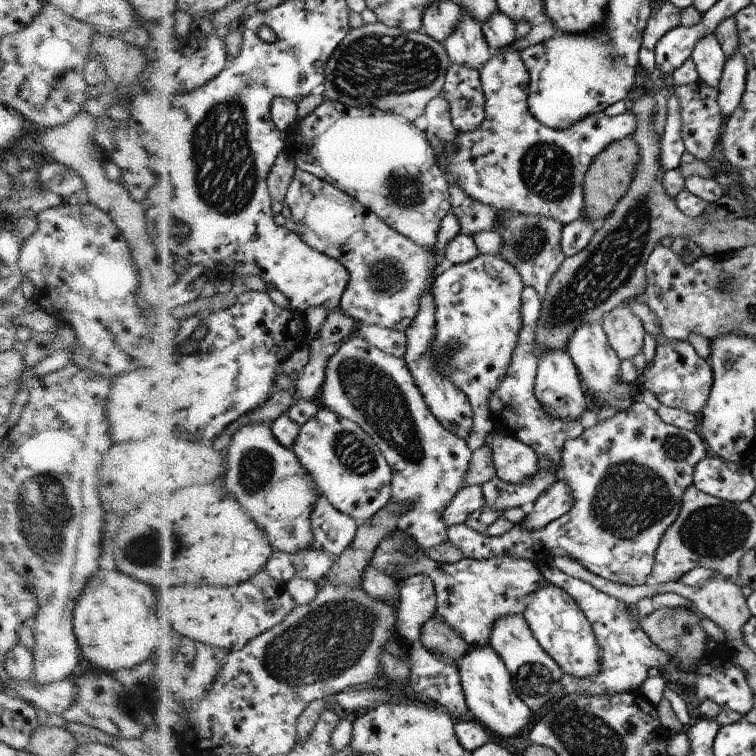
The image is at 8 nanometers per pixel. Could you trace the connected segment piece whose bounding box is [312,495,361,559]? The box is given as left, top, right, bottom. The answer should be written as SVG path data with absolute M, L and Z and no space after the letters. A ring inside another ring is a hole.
M324 495L316 506L312 521L317 543L335 559L342 556L354 544L361 527L359 521L338 510Z

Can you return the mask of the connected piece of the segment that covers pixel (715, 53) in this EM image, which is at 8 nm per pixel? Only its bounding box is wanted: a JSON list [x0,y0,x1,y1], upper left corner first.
[690,34,726,91]

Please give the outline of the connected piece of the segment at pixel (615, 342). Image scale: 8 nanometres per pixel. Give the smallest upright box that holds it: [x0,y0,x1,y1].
[603,305,644,361]

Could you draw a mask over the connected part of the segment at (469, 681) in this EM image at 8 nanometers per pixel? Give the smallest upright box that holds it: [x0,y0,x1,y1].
[459,644,533,738]

